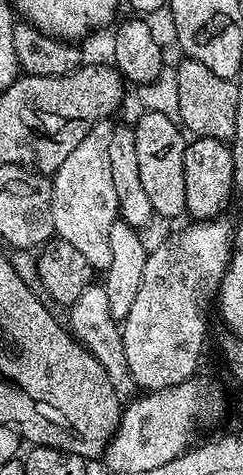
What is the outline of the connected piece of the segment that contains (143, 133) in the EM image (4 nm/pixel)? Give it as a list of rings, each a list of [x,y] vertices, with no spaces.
[[[148,109],[143,112],[132,125],[141,186],[147,194],[147,200],[151,200],[151,208],[158,219],[182,217],[185,214],[186,196],[183,185],[183,152],[187,145],[186,135],[176,121],[161,111]]]

